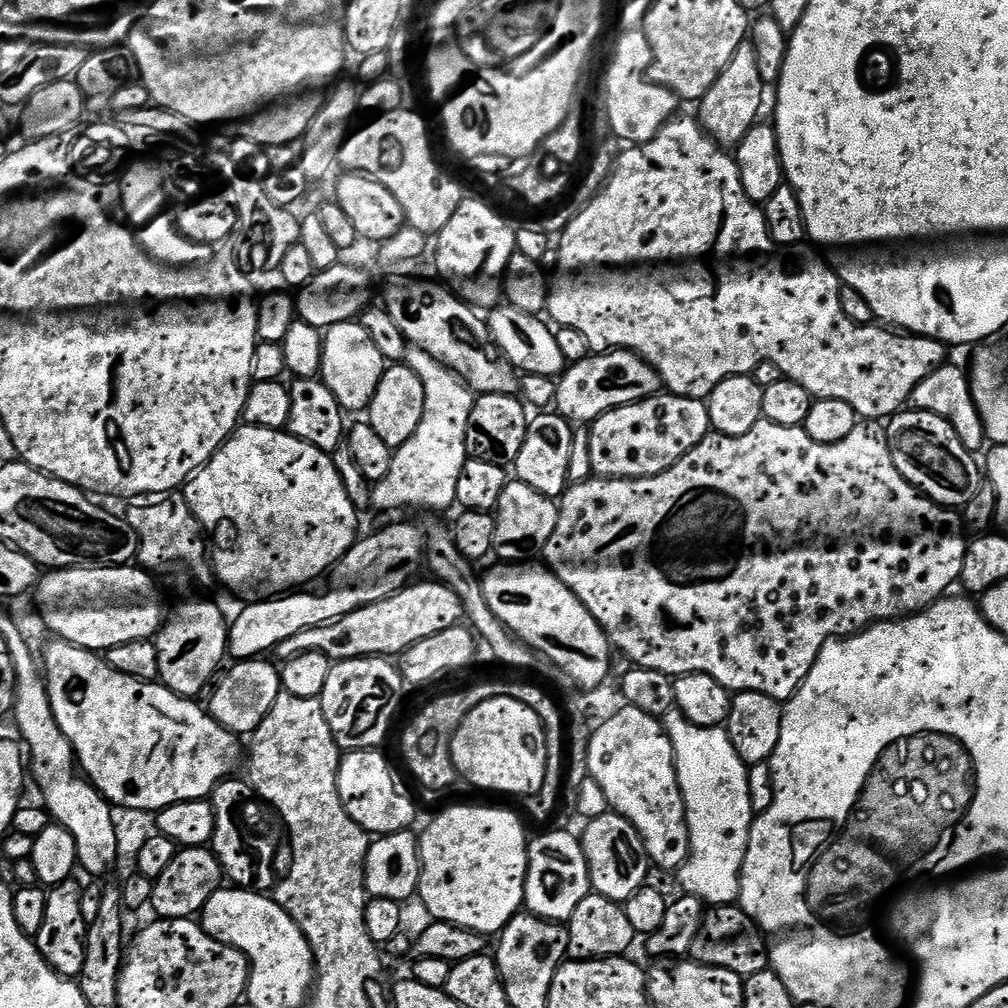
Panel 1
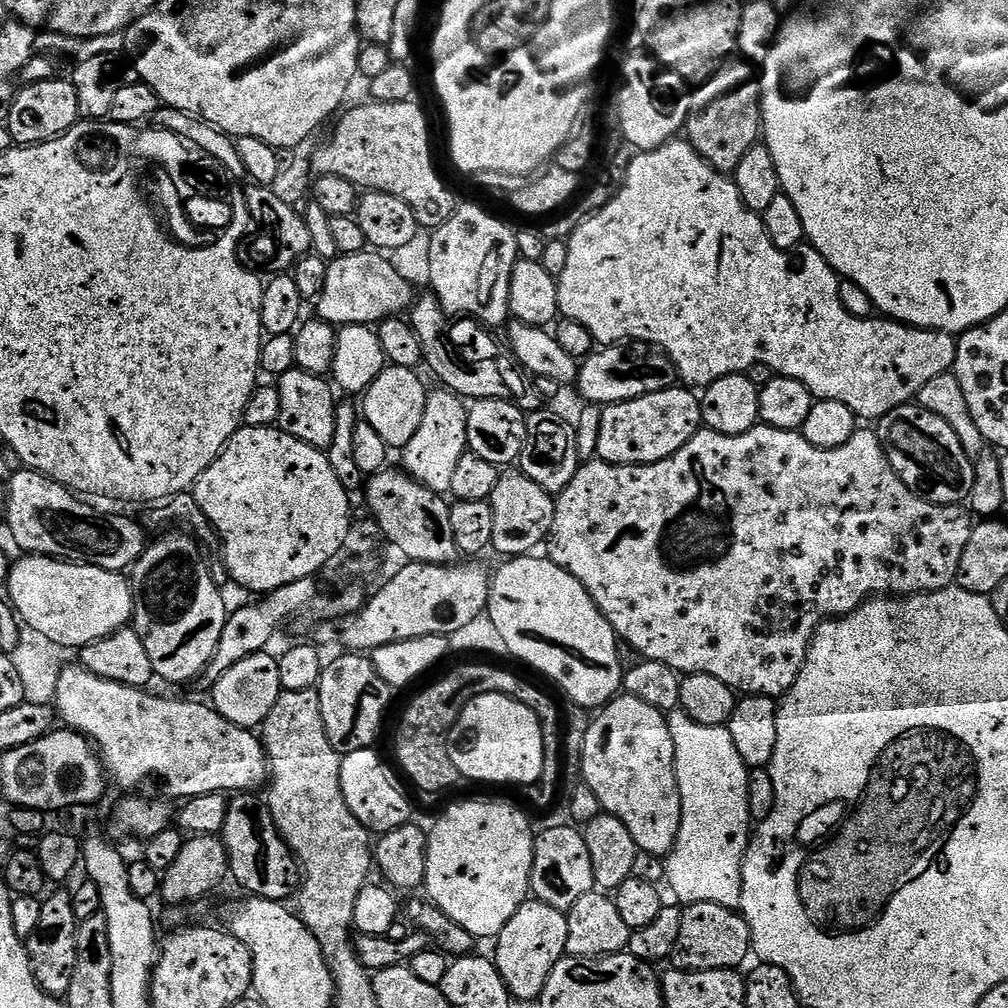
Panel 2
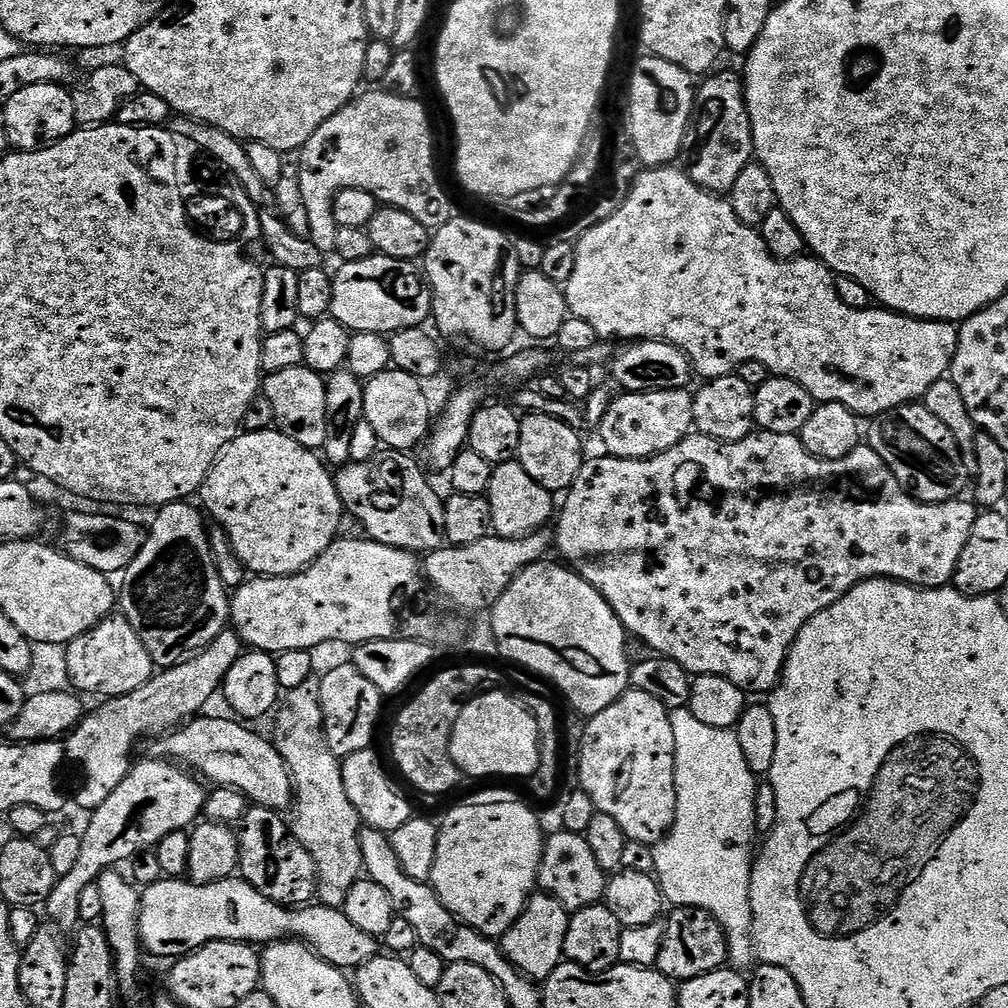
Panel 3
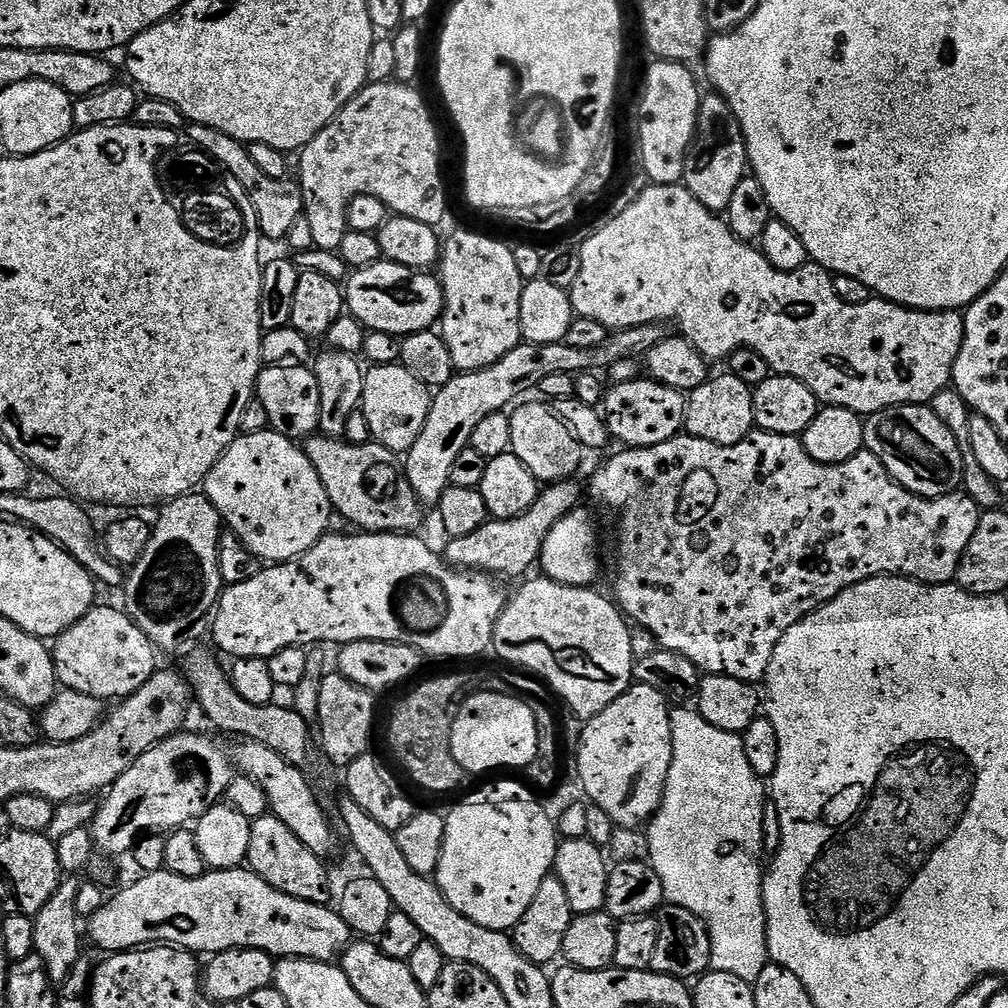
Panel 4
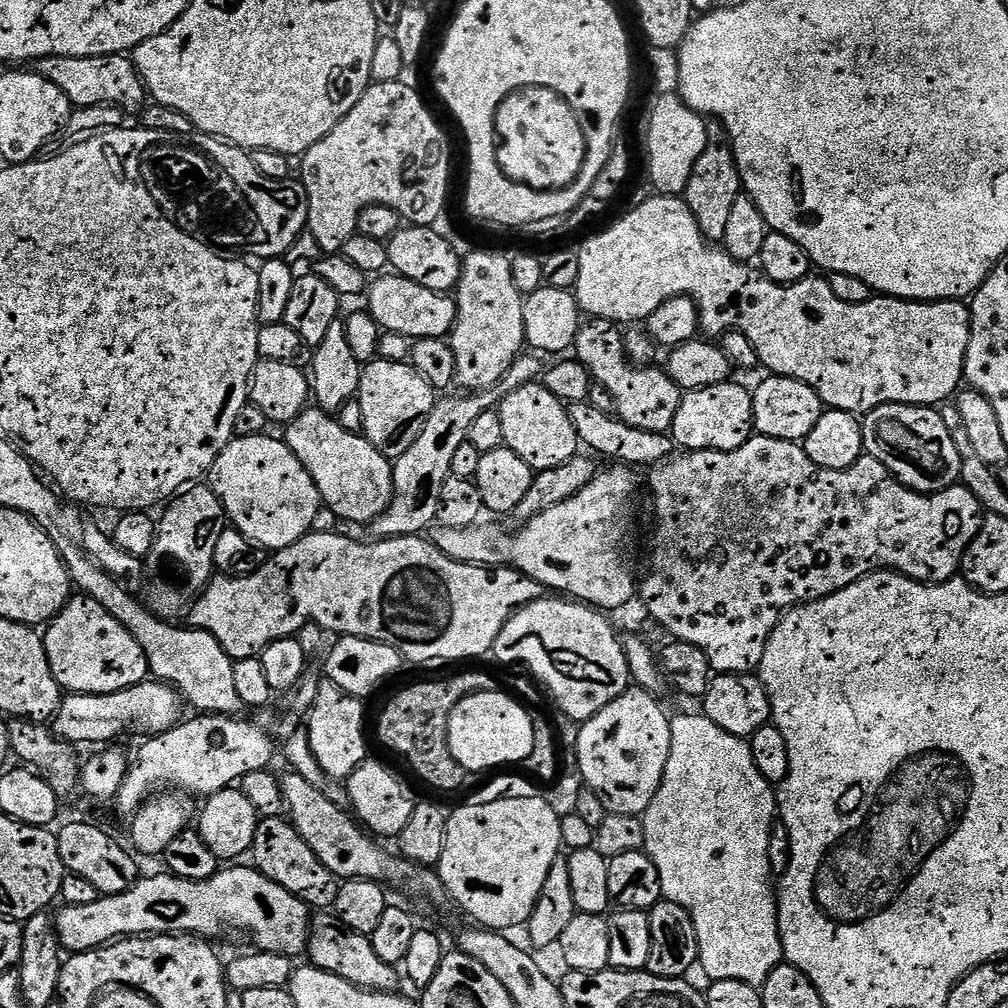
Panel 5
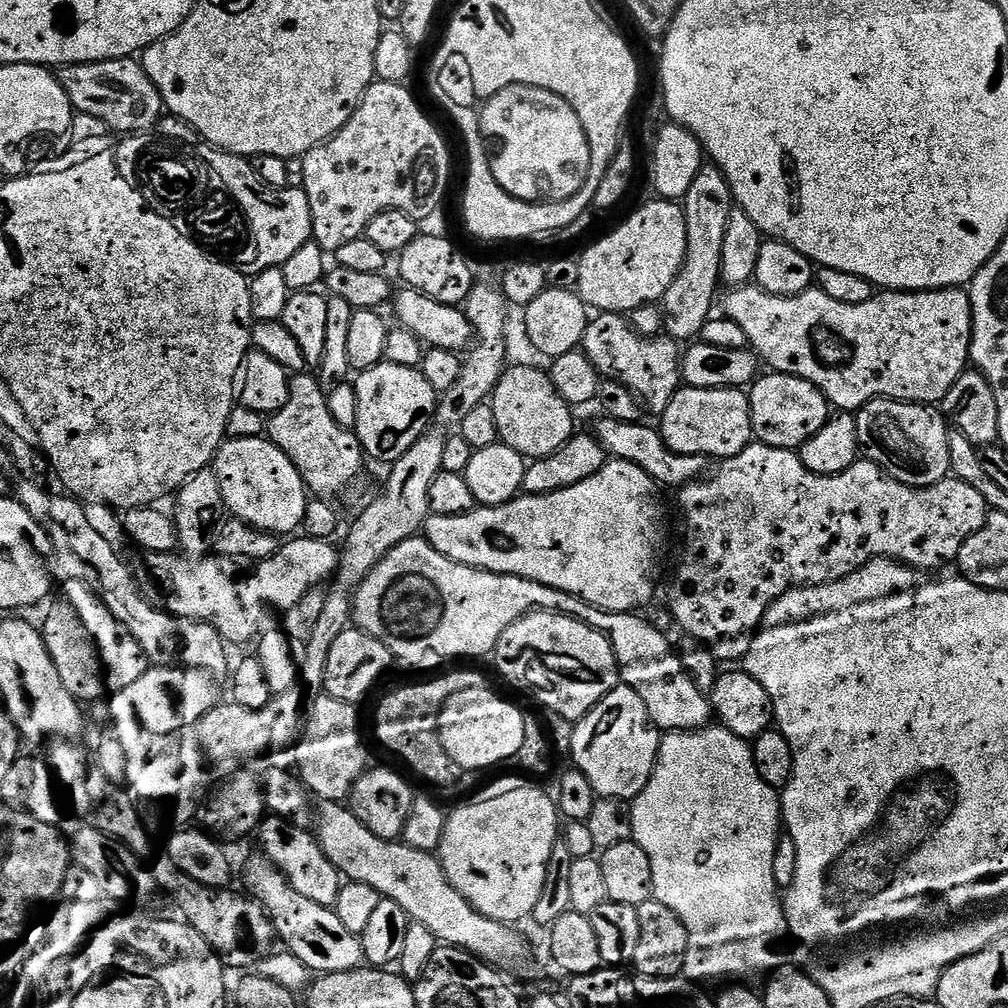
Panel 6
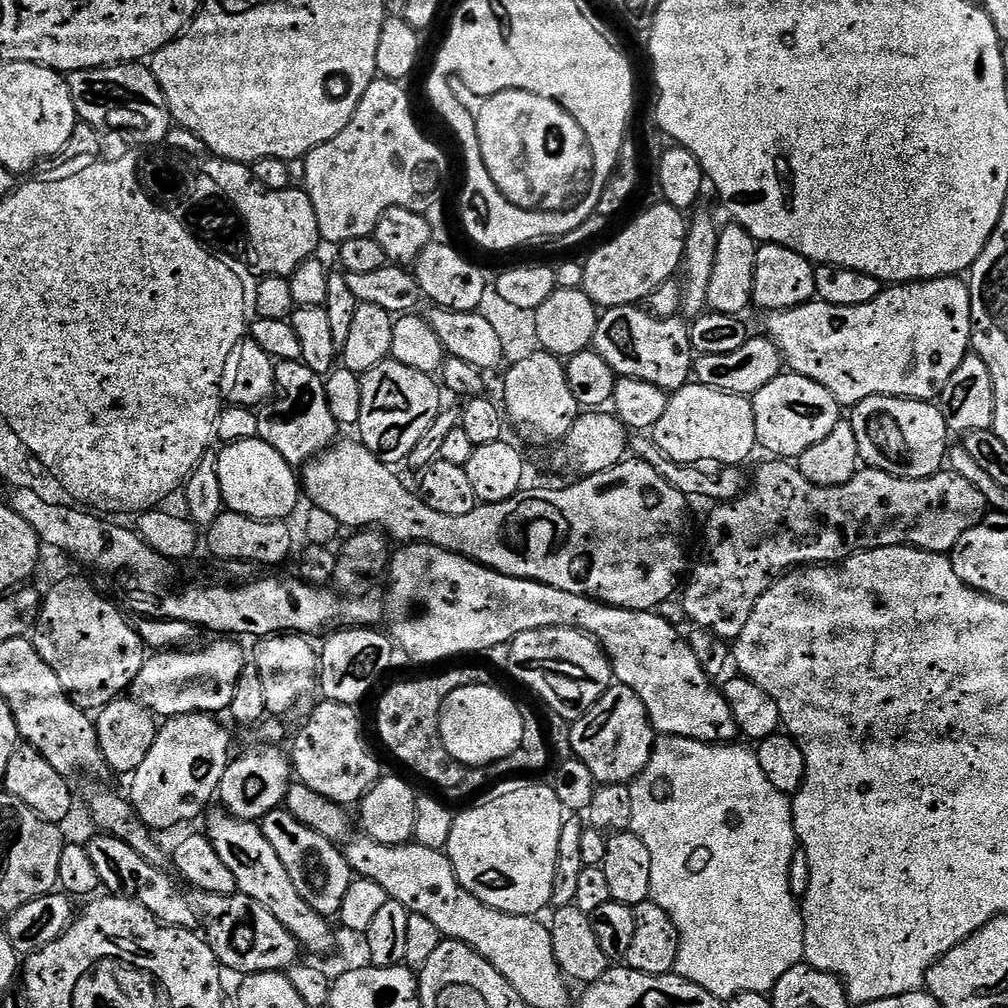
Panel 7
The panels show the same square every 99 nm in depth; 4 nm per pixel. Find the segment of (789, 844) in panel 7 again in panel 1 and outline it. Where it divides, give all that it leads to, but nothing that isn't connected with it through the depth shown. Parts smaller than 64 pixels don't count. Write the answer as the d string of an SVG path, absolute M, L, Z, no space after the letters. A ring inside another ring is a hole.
M679 710L665 714L662 723L676 755L676 773L690 838L688 857L678 870L679 887L708 906L735 905L740 898L740 871L754 819L748 785L749 765L734 750L723 727L694 726Z

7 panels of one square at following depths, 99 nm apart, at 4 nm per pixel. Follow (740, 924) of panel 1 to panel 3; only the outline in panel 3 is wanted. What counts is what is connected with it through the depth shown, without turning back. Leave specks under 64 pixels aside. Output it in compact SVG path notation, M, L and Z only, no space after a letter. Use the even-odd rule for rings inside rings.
M673 907L667 913L664 925L666 938L662 938L662 950L658 950L655 969L669 980L683 982L690 978L698 978L729 963L728 935L724 933L724 927L706 910Z

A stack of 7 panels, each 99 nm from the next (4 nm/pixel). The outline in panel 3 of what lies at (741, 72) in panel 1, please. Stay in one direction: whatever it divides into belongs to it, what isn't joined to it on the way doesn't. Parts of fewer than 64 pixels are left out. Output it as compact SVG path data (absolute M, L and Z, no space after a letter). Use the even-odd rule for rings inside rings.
M732 72L709 75L704 85L695 89L692 120L682 142L680 160L683 171L707 192L731 193L738 174L753 163L756 147L750 126L750 114L744 101L744 85ZM717 75L717 76L716 76ZM709 79L709 80L708 80ZM708 80L708 81L707 81Z

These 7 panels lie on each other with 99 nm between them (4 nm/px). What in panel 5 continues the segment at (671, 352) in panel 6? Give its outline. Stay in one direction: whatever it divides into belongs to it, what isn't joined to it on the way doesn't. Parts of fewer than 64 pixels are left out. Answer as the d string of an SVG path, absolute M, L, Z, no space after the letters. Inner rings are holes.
M592 318L581 323L574 345L574 356L586 366L595 383L610 390L610 398L614 398L616 407L615 415L626 422L626 426L634 430L671 433L674 414L678 414L681 388L672 381L663 367L634 367L628 361L621 329L611 320Z

